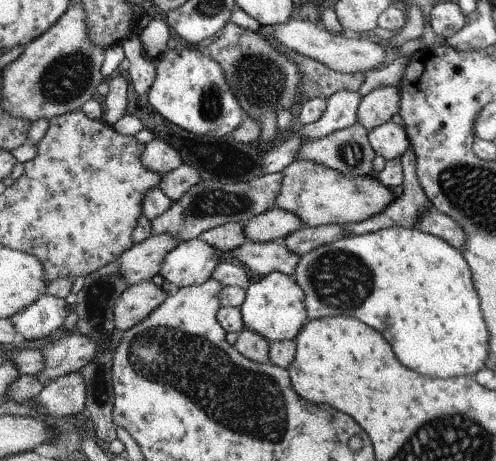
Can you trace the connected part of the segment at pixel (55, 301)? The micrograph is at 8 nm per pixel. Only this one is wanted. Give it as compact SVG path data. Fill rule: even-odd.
M46 294L9 319L12 320L19 339L42 340L62 329L64 320L69 315L67 305L64 298Z

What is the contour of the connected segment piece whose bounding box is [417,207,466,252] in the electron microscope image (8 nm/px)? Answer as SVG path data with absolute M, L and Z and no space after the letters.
M430 208L420 214L418 218L418 229L422 232L437 236L457 248L460 252L464 250L466 234L462 226L454 222L450 216L441 213L437 208Z

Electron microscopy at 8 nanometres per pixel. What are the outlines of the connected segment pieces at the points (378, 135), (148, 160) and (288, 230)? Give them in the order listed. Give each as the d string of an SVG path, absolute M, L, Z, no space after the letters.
M388 121L367 131L372 148L384 158L385 161L402 157L409 148L409 136L403 126Z
M152 139L144 146L143 164L147 170L165 175L184 165L184 160L182 154L168 142Z
M276 206L250 218L245 224L246 238L259 243L286 240L292 232L304 227L300 216Z

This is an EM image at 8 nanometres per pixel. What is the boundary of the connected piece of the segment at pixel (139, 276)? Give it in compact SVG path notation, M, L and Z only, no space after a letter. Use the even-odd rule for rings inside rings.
M154 234L136 243L117 258L122 278L132 285L150 281L159 274L164 258L176 246L180 246L180 240L172 238L170 234Z

